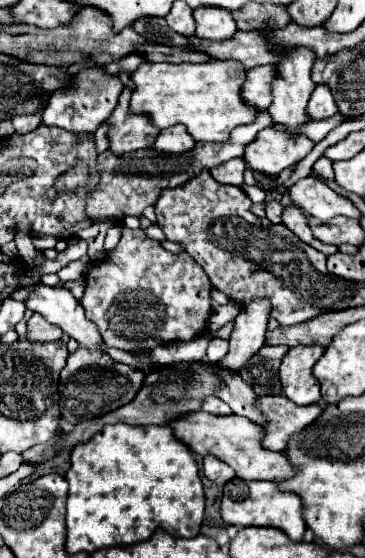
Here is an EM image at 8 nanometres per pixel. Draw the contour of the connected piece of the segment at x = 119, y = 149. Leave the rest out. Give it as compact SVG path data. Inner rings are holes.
M125 88L113 114L107 118L109 150L117 156L135 152L139 148L151 148L159 134L149 118L145 118L143 114L129 114L129 98L131 90Z

